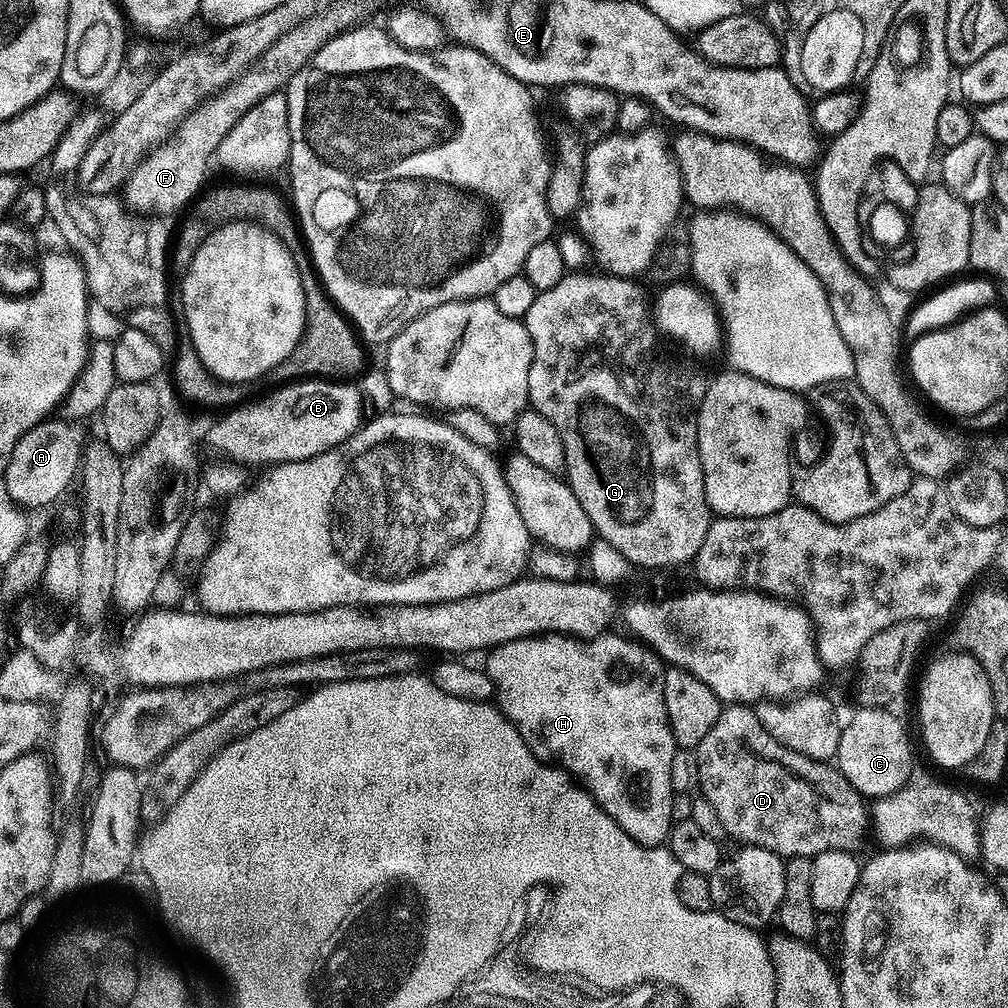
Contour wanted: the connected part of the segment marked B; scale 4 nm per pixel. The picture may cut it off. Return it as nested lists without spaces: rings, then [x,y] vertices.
[[[307,378],[285,383],[272,391],[274,392],[269,396],[264,396],[253,404],[241,403],[233,407],[233,412],[226,413],[209,430],[209,442],[218,451],[225,452],[223,455],[229,461],[243,466],[271,466],[305,460],[346,442],[358,431],[365,419],[365,397],[352,382]]]

